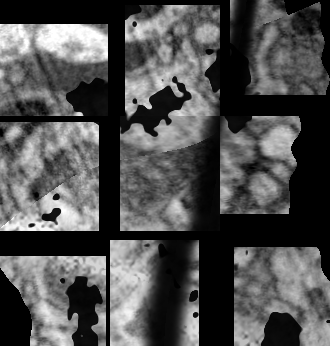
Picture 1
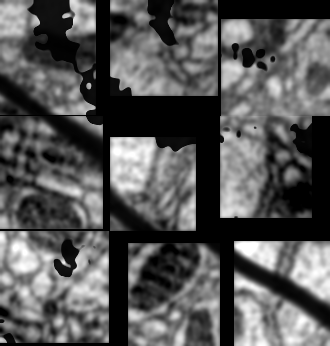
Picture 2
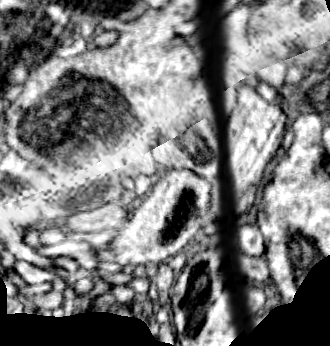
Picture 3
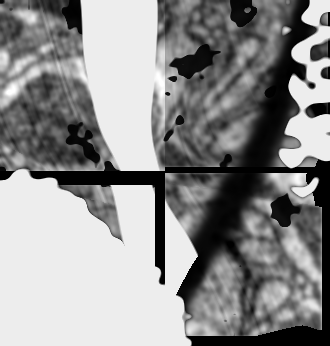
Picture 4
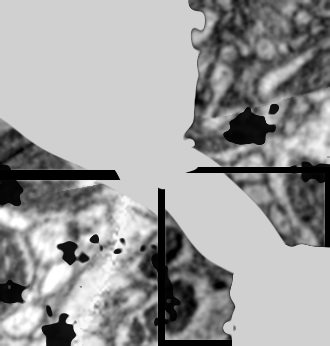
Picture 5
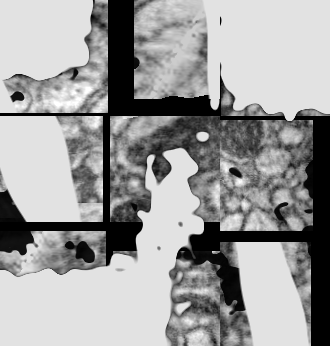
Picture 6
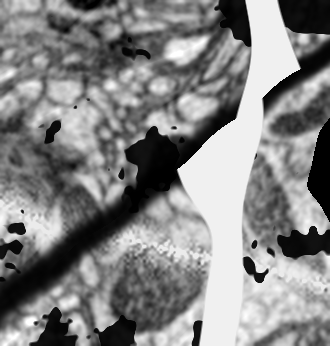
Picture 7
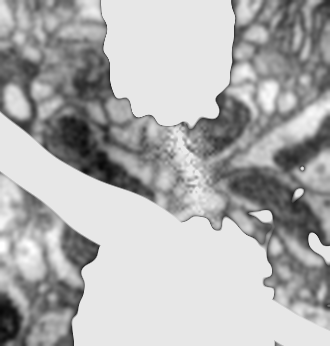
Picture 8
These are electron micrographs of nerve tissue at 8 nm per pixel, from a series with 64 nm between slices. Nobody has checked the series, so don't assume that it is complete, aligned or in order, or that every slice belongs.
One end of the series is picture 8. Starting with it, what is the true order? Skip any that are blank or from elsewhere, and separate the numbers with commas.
8, 7, 6, 5, 4, 3, 2, 1

